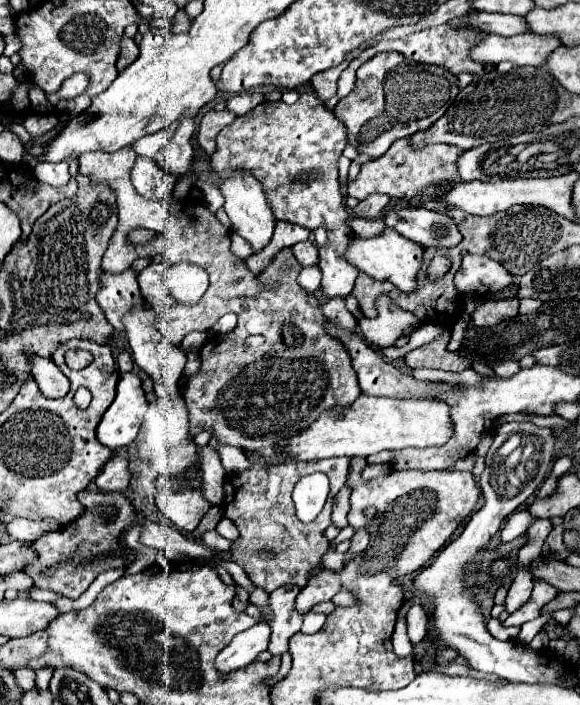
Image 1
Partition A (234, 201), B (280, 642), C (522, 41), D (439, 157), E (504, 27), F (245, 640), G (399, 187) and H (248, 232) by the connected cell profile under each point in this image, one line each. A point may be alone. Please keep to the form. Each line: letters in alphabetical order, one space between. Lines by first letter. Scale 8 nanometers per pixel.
A H
B
C
D G
E
F

